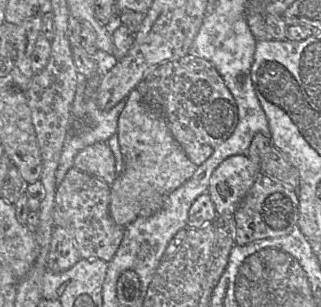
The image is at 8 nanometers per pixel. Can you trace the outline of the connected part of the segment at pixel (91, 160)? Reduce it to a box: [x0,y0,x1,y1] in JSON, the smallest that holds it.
[74,142,118,186]

